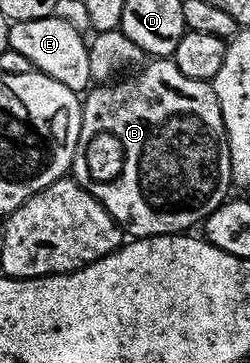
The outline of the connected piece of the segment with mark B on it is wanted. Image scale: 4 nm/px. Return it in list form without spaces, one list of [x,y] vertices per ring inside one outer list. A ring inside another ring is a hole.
[[[151,58],[138,70],[132,71],[114,82],[103,82],[92,87],[82,97],[81,103],[83,117],[81,118],[81,130],[77,138],[77,150],[69,169],[70,175],[85,190],[89,190],[89,194],[93,194],[93,198],[97,198],[97,202],[101,202],[101,206],[105,206],[105,210],[109,210],[111,217],[118,222],[120,228],[128,237],[173,236],[186,233],[188,230],[194,229],[191,228],[194,224],[195,227],[202,225],[207,216],[213,214],[213,210],[217,210],[223,205],[224,200],[228,199],[230,192],[227,191],[233,188],[229,142],[227,141],[227,131],[221,114],[221,106],[217,102],[217,94],[208,81],[188,78],[186,74],[181,74],[181,70],[177,70],[174,59]]]

